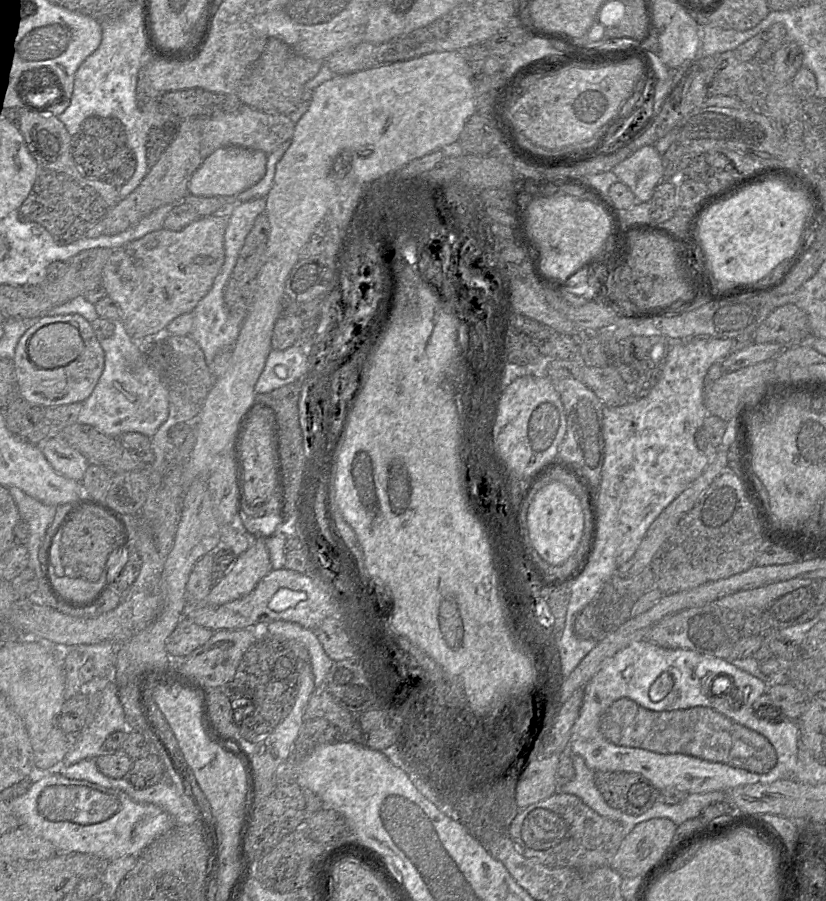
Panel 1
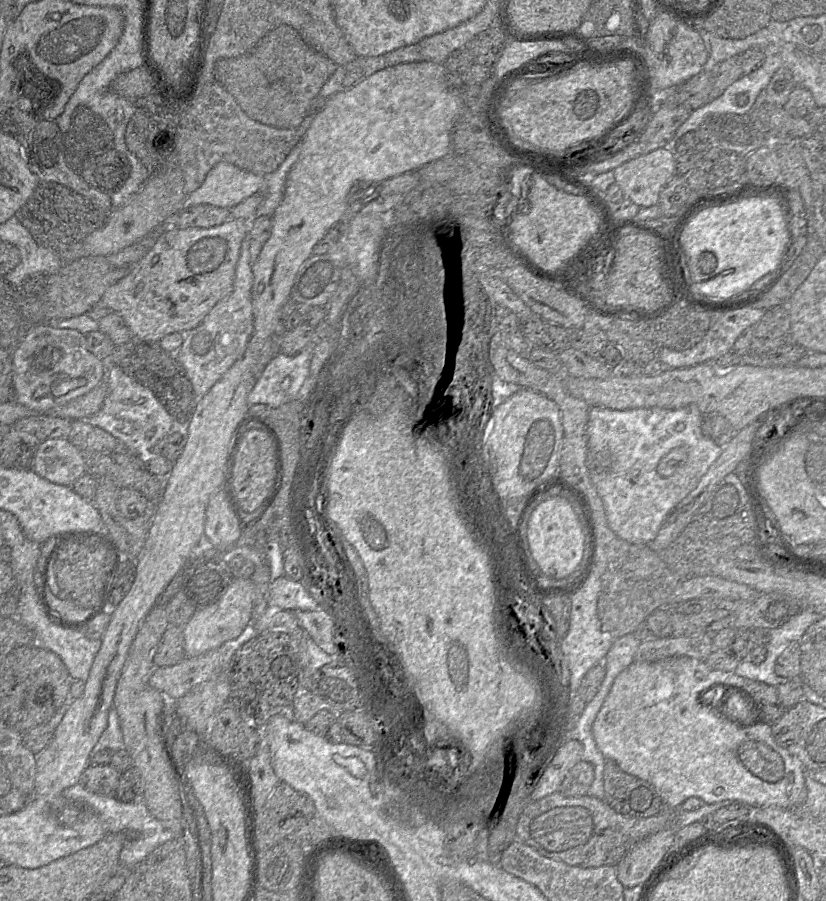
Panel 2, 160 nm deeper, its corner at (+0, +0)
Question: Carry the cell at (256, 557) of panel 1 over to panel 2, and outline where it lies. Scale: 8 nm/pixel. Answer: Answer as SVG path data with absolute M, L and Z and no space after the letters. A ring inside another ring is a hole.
M234 578L226 592L213 604L197 608L194 615L183 626L186 657L195 657L211 651L227 641L235 640L244 628L253 622L255 586L252 580Z

